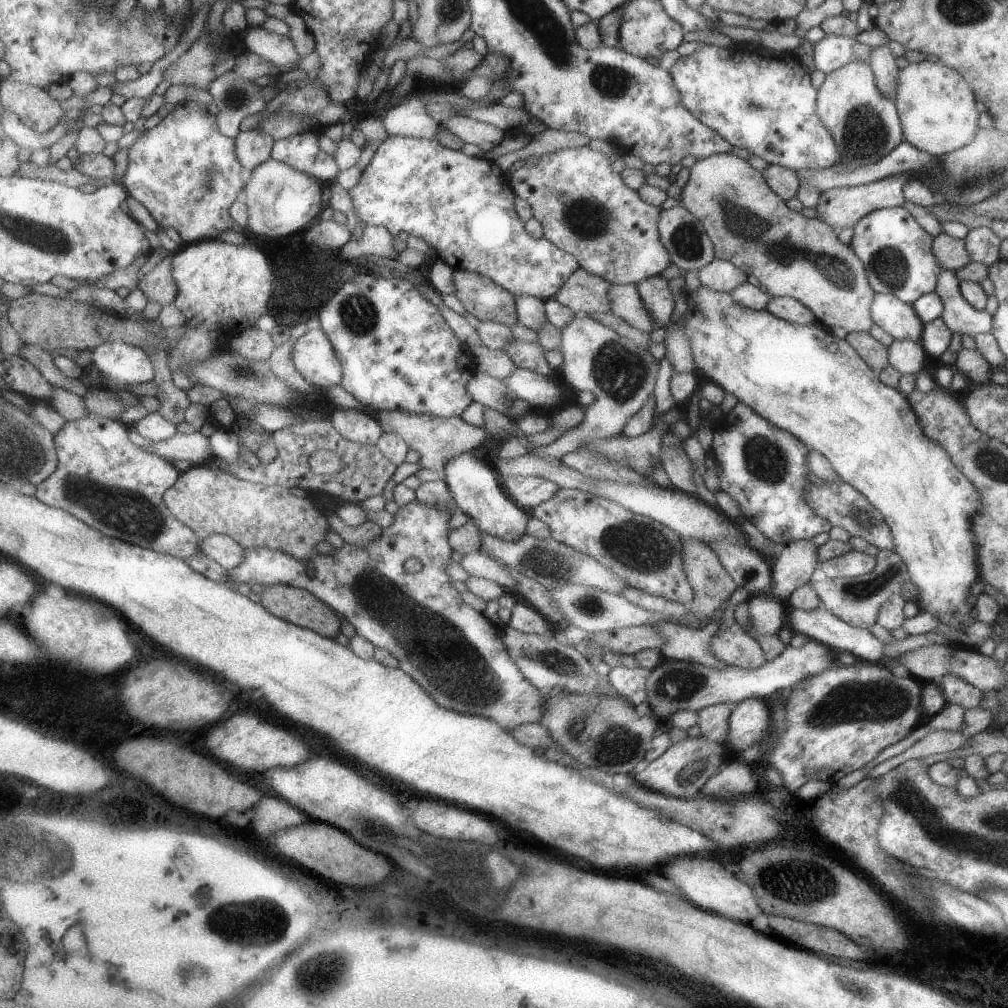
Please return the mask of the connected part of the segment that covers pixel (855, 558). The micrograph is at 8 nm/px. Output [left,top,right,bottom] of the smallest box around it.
[819,550,876,579]

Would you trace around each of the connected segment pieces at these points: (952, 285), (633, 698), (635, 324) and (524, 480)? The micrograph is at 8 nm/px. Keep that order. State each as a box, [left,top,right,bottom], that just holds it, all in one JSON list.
[[935,269,993,334],[605,667,650,707],[607,284,655,333],[503,476,561,512]]

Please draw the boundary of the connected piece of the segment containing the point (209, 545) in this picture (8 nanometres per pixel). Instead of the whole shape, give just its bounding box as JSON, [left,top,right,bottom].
[201,535,247,571]

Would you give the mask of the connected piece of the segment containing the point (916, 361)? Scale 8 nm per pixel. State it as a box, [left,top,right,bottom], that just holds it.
[887,340,925,375]

